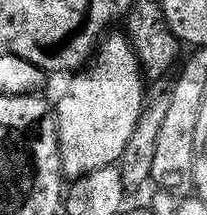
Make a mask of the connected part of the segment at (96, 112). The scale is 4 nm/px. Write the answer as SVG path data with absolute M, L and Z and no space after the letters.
M112 34L100 40L91 62L70 78L74 79L58 97L57 107L55 103L61 174L69 181L91 173L91 169L112 167L120 160L147 97L137 54L124 34Z

